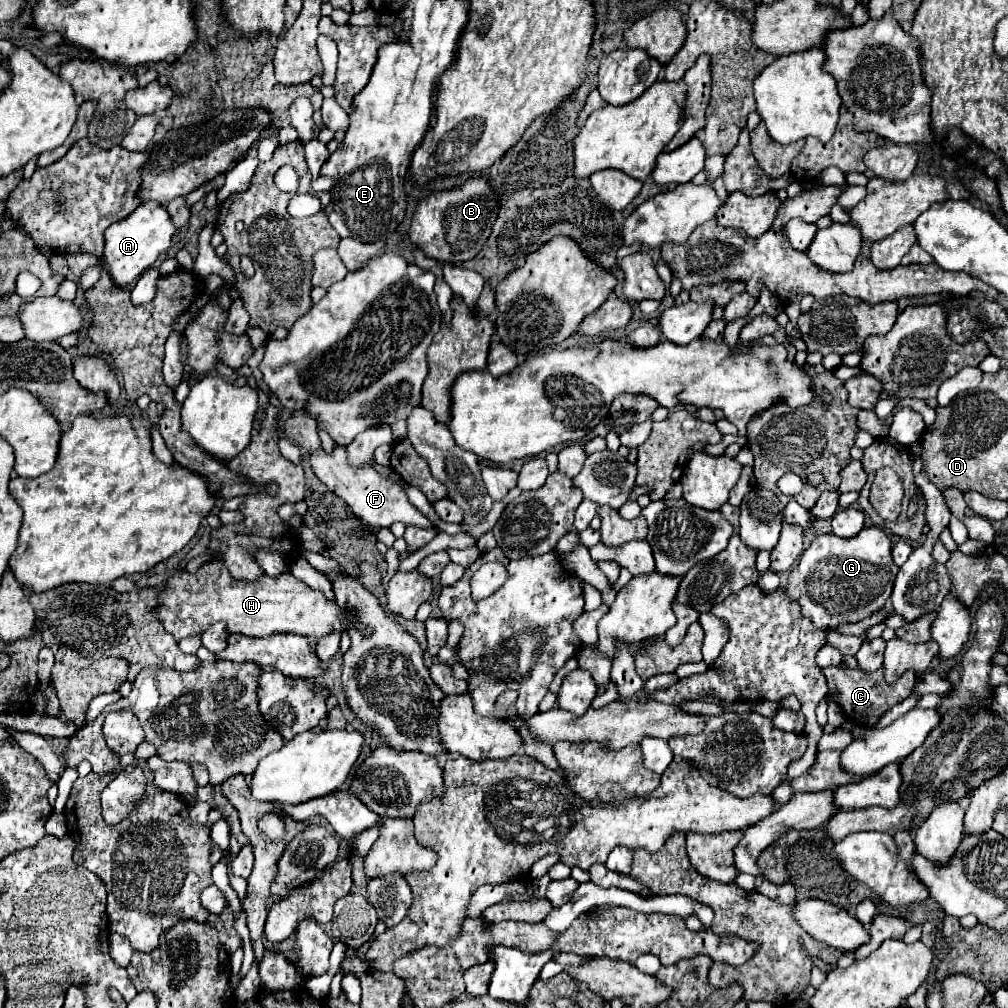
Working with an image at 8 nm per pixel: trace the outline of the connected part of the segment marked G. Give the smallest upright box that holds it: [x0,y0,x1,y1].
[782,526,898,630]

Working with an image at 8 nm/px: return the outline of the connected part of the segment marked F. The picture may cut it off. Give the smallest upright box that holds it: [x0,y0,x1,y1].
[312,446,438,530]

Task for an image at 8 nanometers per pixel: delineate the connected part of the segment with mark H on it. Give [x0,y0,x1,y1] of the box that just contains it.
[154,560,348,642]

